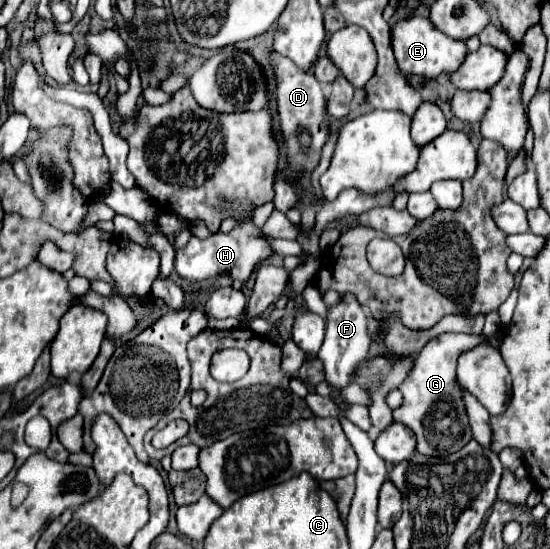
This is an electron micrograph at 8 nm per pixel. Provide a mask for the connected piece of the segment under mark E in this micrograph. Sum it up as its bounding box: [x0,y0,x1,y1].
[390,16,466,78]

